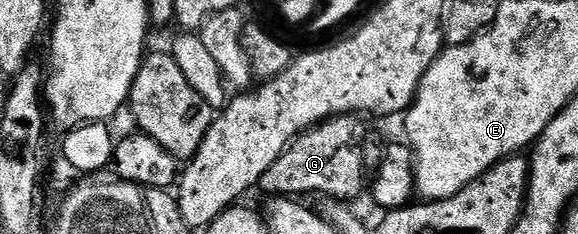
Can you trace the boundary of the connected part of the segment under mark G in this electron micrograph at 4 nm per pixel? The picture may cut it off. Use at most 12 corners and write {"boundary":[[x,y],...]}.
{"boundary":[[335,115],[266,169],[268,197],[317,191],[352,201],[366,191],[369,128]]}

